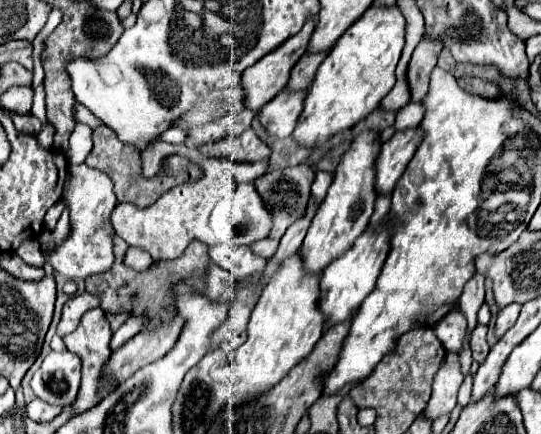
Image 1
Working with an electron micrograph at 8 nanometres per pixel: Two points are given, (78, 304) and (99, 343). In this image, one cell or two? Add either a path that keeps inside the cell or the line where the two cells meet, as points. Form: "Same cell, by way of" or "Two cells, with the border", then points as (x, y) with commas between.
Two cells, with the border (63, 338), (77, 329), (81, 317), (87, 311), (100, 307)

